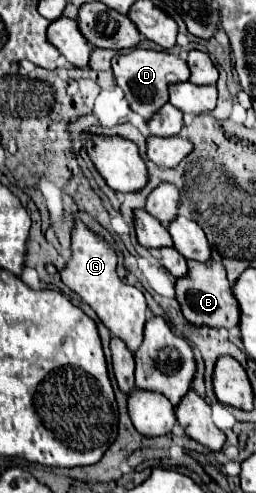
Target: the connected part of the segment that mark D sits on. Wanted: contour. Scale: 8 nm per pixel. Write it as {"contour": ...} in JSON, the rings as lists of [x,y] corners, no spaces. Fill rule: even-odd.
{"contour":[[[135,49],[127,55],[115,55],[111,59],[111,67],[113,67],[115,81],[123,89],[129,107],[147,121],[169,101],[169,91],[167,91],[169,85],[183,83],[189,79],[187,63],[181,57],[165,53],[165,51]]]}

